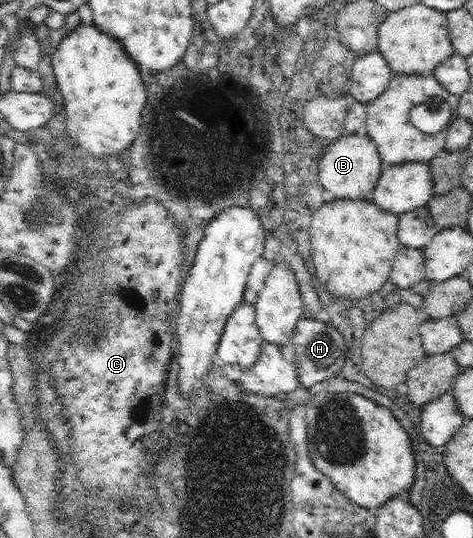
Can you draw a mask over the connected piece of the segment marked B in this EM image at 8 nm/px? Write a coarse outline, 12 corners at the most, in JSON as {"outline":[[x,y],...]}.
{"outline":[[366,128],[326,145],[319,183],[337,201],[371,202],[380,177]]}

